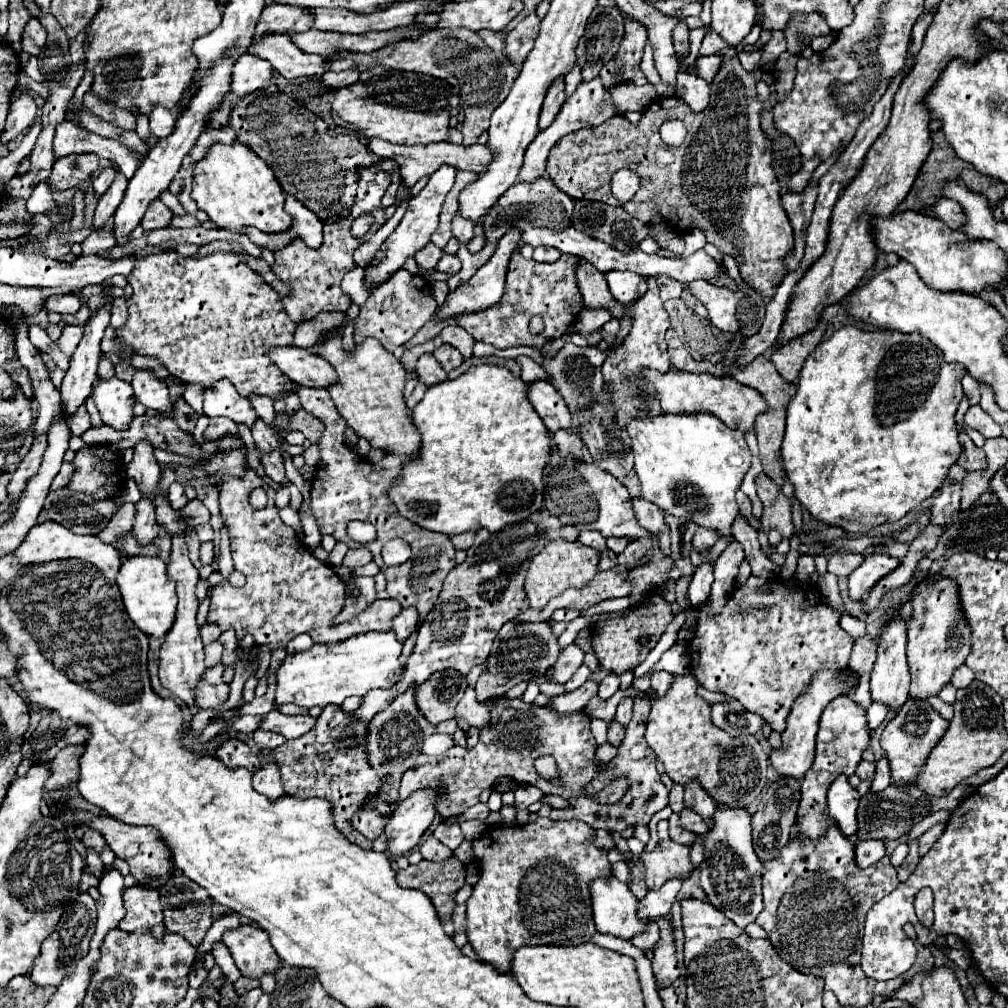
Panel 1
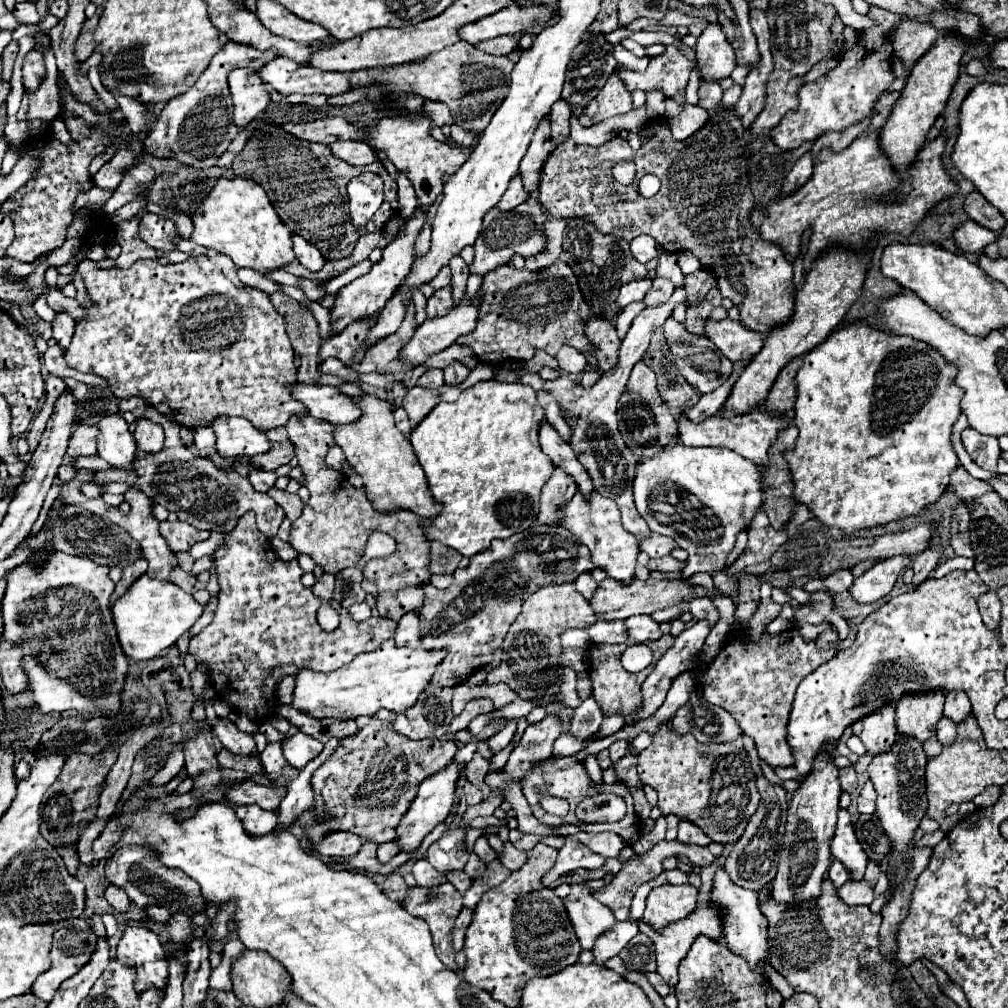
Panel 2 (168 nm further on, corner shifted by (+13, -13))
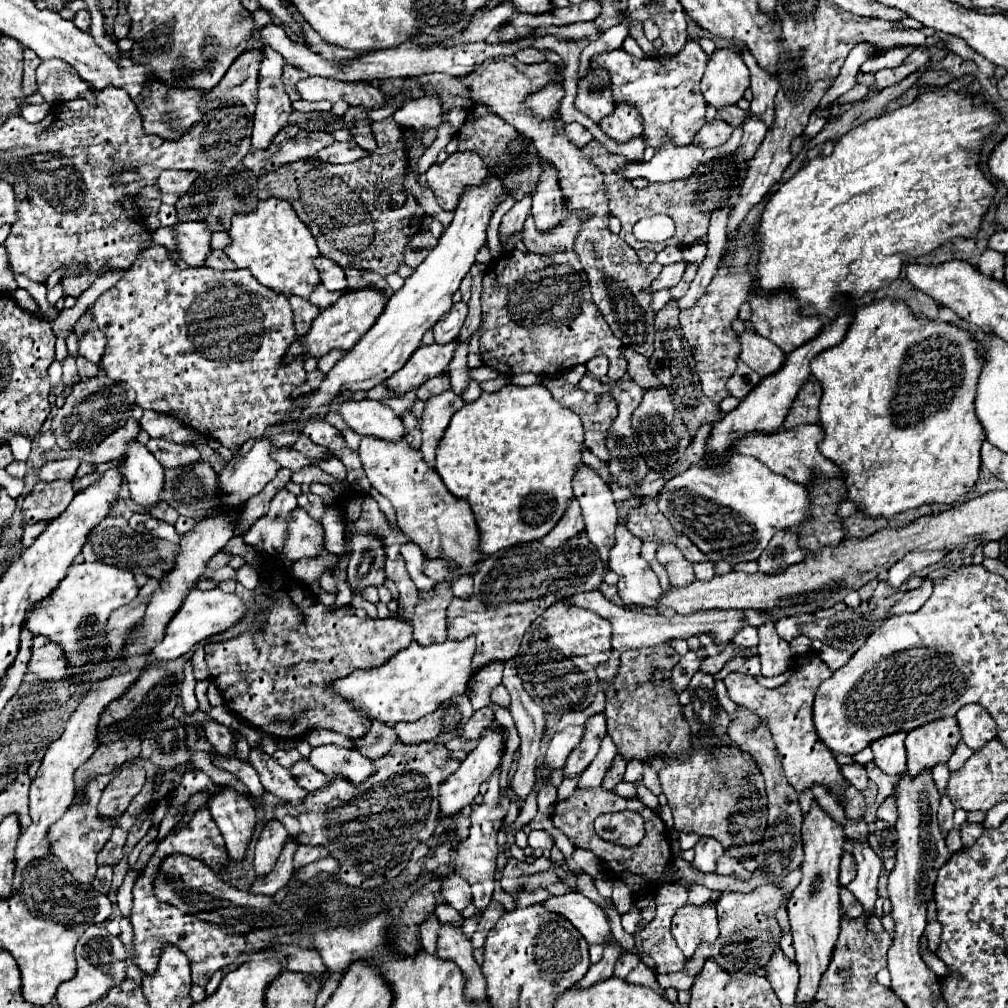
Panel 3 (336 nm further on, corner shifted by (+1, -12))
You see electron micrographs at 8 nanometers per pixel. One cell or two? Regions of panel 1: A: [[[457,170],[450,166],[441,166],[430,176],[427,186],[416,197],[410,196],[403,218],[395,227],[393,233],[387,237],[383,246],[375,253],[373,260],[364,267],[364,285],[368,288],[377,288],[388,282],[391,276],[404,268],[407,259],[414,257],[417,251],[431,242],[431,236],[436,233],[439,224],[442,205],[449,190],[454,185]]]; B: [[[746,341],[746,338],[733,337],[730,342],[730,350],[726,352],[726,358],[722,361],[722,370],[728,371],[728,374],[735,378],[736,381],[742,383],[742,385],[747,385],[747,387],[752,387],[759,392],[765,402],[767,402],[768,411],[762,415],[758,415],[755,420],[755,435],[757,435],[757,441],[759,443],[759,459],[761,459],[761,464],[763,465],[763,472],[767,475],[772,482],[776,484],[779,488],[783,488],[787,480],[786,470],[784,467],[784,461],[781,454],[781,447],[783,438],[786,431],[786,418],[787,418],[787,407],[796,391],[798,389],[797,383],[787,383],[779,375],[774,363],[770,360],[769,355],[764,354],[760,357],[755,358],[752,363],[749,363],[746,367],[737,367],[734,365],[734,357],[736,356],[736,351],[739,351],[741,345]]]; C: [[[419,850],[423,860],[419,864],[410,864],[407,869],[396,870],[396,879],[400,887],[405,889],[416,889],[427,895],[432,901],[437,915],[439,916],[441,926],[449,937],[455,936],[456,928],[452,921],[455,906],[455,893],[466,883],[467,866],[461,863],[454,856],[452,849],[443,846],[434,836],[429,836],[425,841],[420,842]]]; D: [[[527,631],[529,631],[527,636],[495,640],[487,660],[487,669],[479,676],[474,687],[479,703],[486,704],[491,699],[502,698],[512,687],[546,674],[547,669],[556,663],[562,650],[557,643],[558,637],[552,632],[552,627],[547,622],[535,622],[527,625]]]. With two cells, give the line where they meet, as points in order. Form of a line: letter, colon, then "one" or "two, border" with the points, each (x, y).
A: one
B: one
C: two, border (454, 856), (443, 861), (423, 860)
D: one

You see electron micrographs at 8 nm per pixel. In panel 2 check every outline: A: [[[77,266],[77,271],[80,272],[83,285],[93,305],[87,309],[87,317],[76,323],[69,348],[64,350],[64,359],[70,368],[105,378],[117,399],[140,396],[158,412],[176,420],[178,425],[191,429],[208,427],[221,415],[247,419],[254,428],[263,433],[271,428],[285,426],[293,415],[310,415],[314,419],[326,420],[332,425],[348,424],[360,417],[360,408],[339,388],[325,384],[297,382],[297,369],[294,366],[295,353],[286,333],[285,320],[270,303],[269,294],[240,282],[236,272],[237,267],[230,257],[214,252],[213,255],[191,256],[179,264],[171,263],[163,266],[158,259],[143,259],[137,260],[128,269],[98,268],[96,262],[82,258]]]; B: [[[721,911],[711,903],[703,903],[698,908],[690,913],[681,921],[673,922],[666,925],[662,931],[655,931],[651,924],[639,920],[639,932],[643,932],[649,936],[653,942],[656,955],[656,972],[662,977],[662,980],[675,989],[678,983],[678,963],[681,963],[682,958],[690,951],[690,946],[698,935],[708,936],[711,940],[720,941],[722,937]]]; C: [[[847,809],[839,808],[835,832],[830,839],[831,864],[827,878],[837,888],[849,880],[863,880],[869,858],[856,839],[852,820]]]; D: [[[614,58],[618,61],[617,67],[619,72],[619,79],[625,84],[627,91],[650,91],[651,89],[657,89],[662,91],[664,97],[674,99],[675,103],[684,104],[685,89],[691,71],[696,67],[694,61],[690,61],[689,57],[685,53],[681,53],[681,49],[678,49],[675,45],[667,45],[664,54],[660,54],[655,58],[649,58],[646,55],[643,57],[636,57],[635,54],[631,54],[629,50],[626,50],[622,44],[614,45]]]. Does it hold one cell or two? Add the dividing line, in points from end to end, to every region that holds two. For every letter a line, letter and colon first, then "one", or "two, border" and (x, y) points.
A: two, border (296, 382), (291, 383), (286, 388), (303, 405), (307, 414)
B: one
C: two, border (832, 858), (837, 859), (849, 871), (851, 878)
D: two, border (650, 58), (645, 69), (641, 72), (632, 71), (619, 65)

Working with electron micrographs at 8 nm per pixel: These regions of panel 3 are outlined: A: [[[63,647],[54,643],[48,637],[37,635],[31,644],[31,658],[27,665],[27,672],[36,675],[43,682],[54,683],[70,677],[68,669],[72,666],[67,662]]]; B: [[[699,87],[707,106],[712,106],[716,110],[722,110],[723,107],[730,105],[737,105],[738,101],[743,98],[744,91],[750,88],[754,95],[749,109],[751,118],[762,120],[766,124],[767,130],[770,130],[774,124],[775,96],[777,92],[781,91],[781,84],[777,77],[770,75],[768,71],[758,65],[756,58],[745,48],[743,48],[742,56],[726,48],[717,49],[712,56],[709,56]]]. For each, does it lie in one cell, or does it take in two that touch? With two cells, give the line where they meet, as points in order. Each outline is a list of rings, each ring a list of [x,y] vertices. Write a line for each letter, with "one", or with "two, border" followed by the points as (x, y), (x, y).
A: one
B: two, border (742, 56), (741, 59), (748, 69), (750, 77), (749, 87)

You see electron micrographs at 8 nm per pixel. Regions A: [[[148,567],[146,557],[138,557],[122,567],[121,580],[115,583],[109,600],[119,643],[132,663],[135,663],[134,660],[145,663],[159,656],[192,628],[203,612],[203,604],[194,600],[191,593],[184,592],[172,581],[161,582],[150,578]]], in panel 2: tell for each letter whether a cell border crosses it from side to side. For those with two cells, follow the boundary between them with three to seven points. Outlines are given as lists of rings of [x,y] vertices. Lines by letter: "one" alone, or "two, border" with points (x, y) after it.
A: two, border (146, 573), (140, 575), (110, 604)

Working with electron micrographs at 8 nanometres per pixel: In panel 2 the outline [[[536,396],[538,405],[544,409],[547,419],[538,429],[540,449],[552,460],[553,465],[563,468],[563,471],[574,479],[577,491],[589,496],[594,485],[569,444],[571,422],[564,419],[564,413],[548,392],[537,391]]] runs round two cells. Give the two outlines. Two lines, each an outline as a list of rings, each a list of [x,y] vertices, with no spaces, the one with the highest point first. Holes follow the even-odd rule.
[[[537,391],[536,396],[538,405],[544,409],[547,421],[556,428],[559,436],[564,439],[565,442],[569,442],[572,424],[570,421],[564,419],[564,413],[560,411],[554,397],[545,391]]]
[[[544,421],[538,429],[540,449],[550,460],[553,465],[563,468],[563,471],[570,475],[577,484],[577,491],[582,495],[589,496],[594,489],[590,475],[582,467],[578,458],[574,455],[569,442],[562,439],[556,428],[548,421]]]

